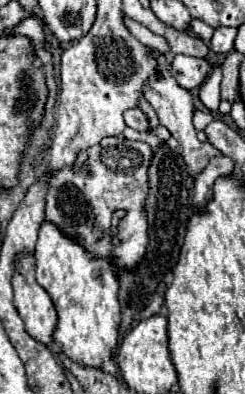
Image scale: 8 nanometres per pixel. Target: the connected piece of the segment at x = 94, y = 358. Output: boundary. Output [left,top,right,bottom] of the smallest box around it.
[35,223,119,369]

